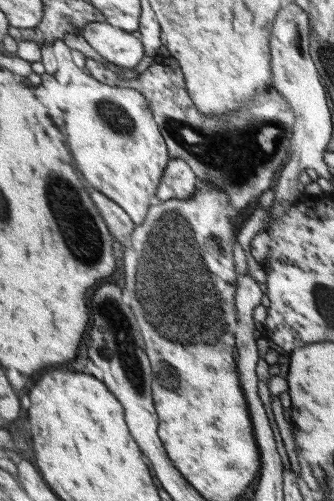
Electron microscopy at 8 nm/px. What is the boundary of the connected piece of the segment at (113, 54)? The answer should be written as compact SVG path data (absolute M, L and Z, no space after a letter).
M111 23L88 25L83 35L99 53L103 53L103 57L121 68L131 70L143 59L144 45L138 34L119 29Z

